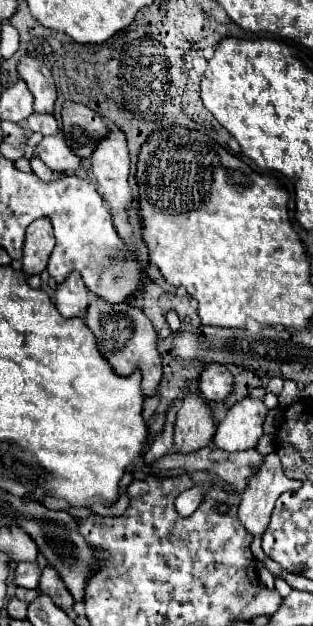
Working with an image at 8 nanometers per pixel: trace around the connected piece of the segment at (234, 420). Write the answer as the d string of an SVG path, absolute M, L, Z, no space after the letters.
M245 397L235 403L223 421L219 421L213 445L225 451L253 449L263 435L263 419L267 407L259 399Z

